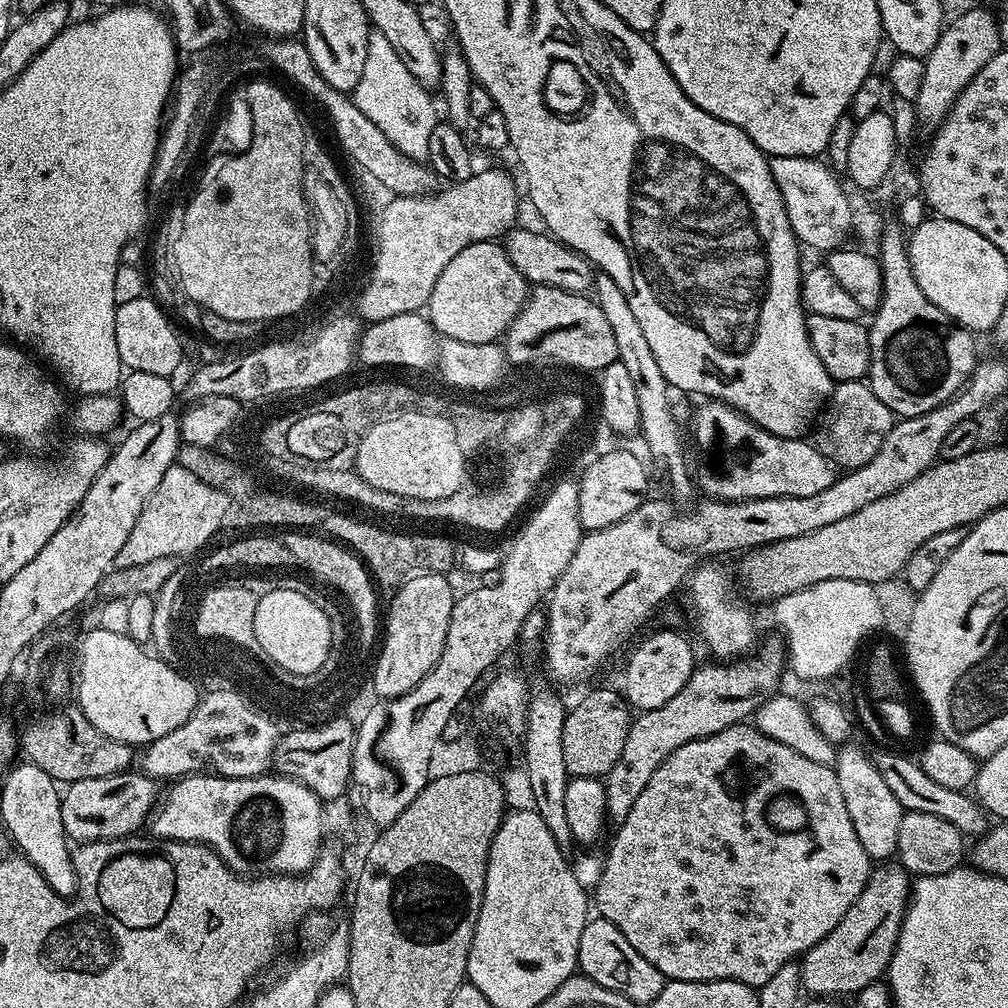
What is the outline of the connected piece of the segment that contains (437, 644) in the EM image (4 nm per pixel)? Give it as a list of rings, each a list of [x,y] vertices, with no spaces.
[[[422,574],[410,578],[407,582],[395,589],[392,605],[388,608],[388,621],[386,619],[382,624],[382,642],[379,645],[380,657],[375,657],[376,669],[371,669],[370,684],[374,689],[375,695],[380,698],[391,698],[401,696],[410,691],[426,674],[432,672],[432,667],[438,662],[442,650],[446,646],[446,630],[450,626],[450,614],[454,603],[452,596],[452,584],[448,581],[449,577],[444,574]]]

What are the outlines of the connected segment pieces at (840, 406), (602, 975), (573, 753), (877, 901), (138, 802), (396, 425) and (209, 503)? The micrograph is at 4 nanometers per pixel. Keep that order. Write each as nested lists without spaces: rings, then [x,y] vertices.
[[[842,380],[833,387],[832,395],[815,421],[810,440],[837,469],[861,468],[870,462],[870,458],[874,458],[874,454],[878,454],[884,433],[890,431],[893,423],[892,411],[874,394],[869,383],[864,380]]]
[[[603,918],[589,919],[582,930],[582,938],[578,942],[578,968],[583,975],[589,976],[598,986],[606,990],[614,990],[622,994],[637,1006],[650,1006],[658,994],[662,994],[665,978],[626,938],[622,938],[622,930]]]
[[[596,688],[576,705],[567,709],[562,726],[562,759],[566,761],[569,777],[607,777],[608,771],[622,758],[622,746],[626,746],[626,734],[630,730],[633,713],[619,691],[612,688]]]
[[[896,862],[873,867],[862,894],[842,914],[842,922],[799,961],[801,989],[812,998],[841,998],[877,983],[888,971],[909,903],[909,873]]]
[[[129,770],[110,774],[106,778],[82,778],[67,785],[60,797],[62,806],[62,826],[69,841],[92,844],[95,840],[119,840],[137,833],[149,823],[150,817],[162,796],[162,788],[157,777],[147,776],[142,770]]]
[[[405,416],[370,429],[358,450],[354,470],[370,486],[416,499],[440,499],[453,495],[466,484],[465,449],[453,437],[444,420],[428,416]]]
[[[174,463],[166,474],[162,474],[162,482],[150,494],[146,506],[142,506],[142,514],[138,514],[138,522],[134,522],[134,530],[130,530],[130,538],[118,550],[116,568],[142,566],[142,562],[154,562],[168,552],[184,551],[195,548],[205,536],[216,527],[224,511],[224,496],[222,490],[202,482],[190,470]]]

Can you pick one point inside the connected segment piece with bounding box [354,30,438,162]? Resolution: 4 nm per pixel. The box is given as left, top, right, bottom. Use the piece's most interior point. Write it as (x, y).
(400, 106)

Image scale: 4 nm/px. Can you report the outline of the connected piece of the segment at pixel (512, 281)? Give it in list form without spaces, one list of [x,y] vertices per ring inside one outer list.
[[[483,240],[466,246],[466,250],[460,251],[447,264],[446,270],[438,274],[438,282],[434,282],[434,290],[426,305],[426,315],[441,337],[458,338],[458,342],[494,344],[507,333],[529,295],[530,285],[514,266],[514,262],[510,262],[503,243]]]

